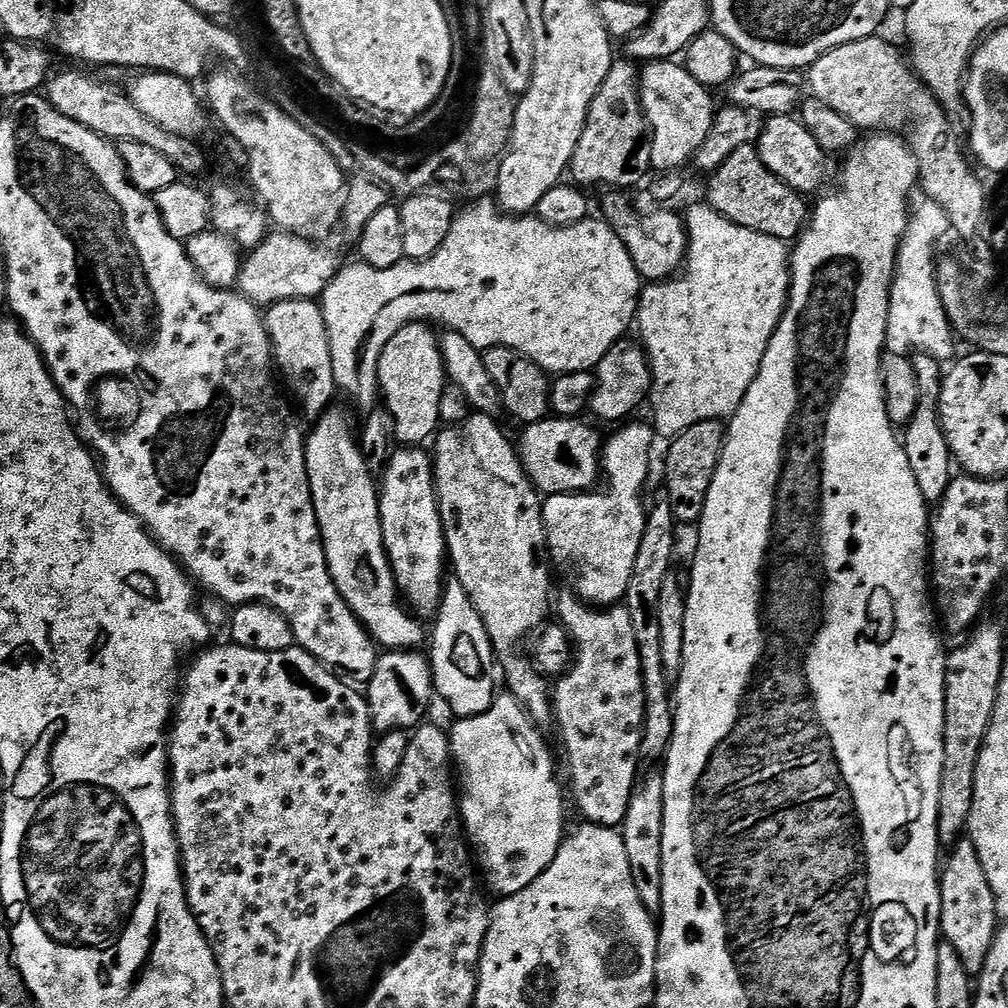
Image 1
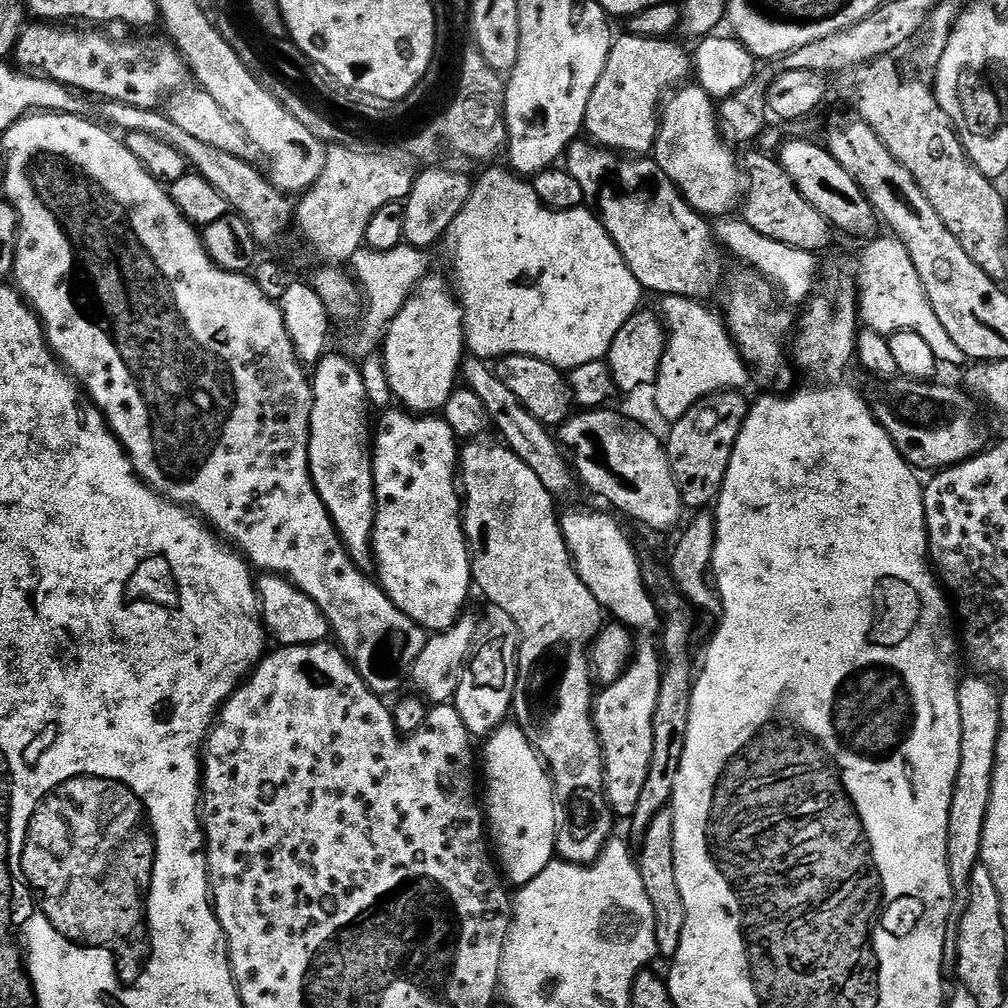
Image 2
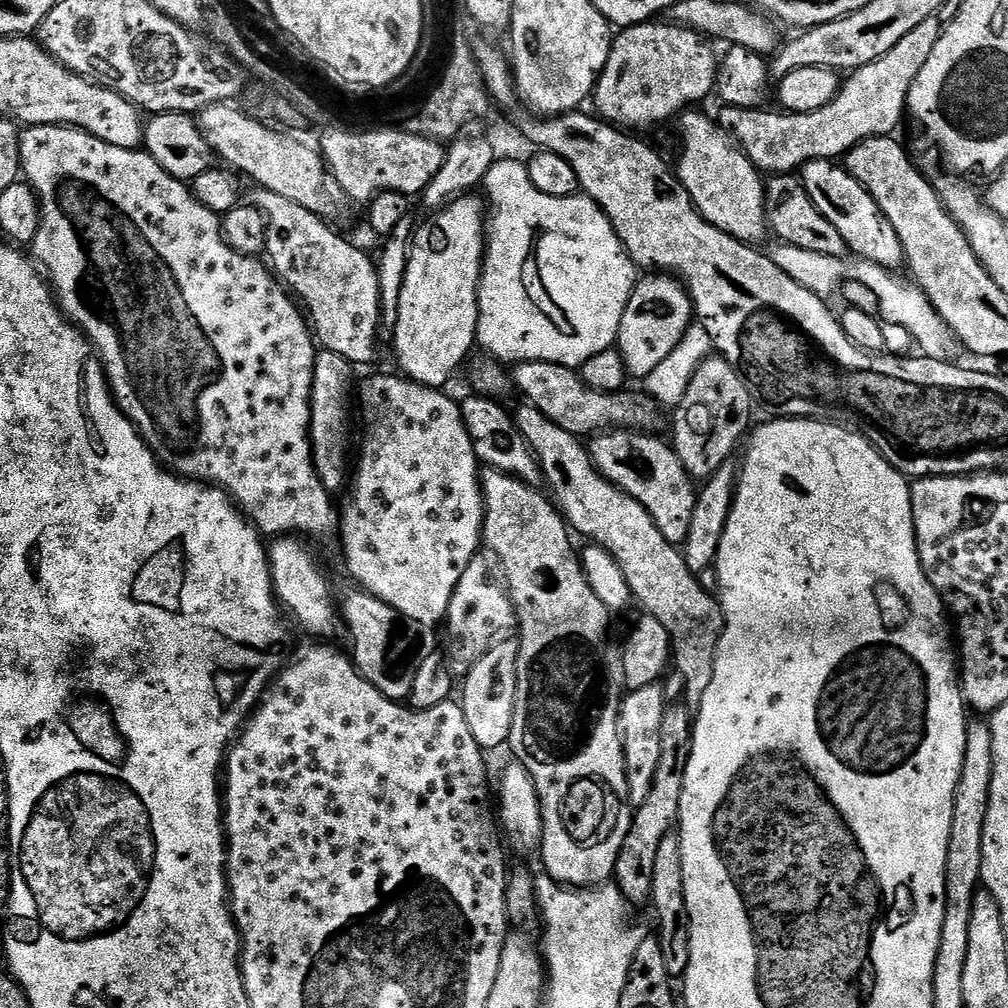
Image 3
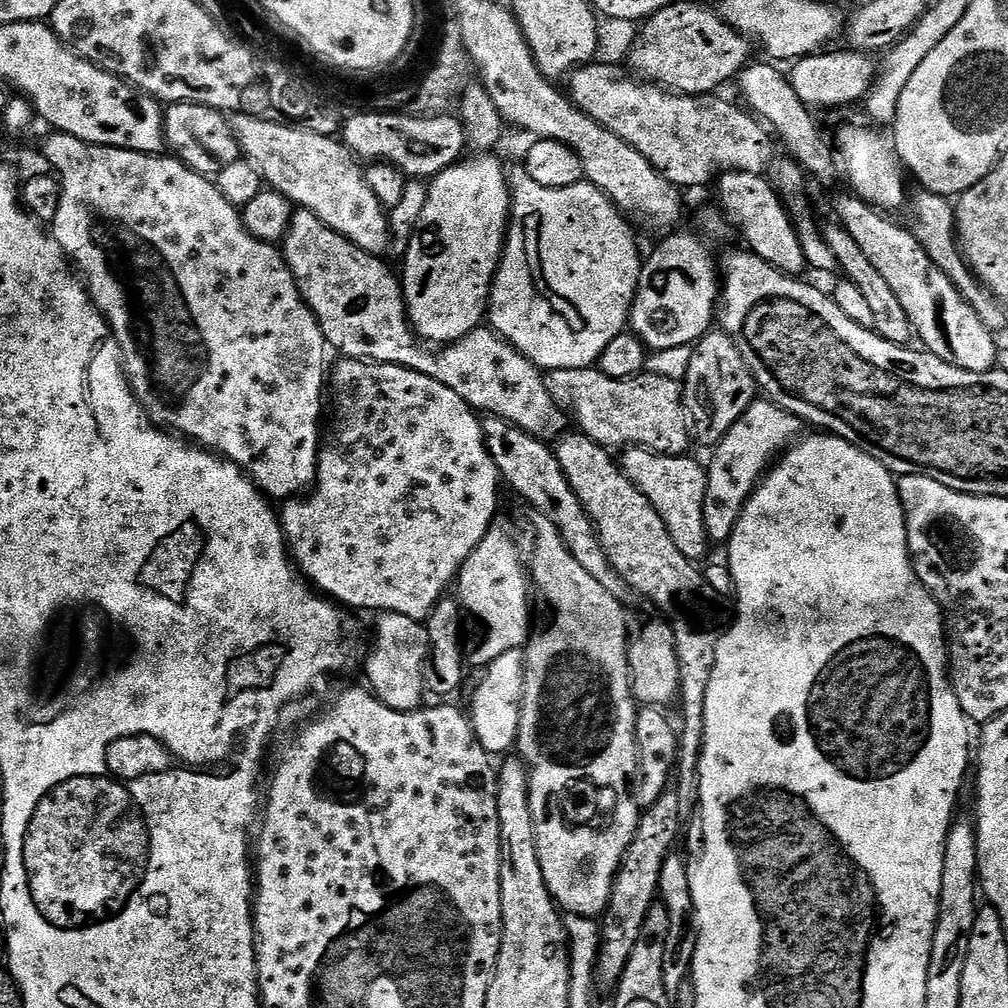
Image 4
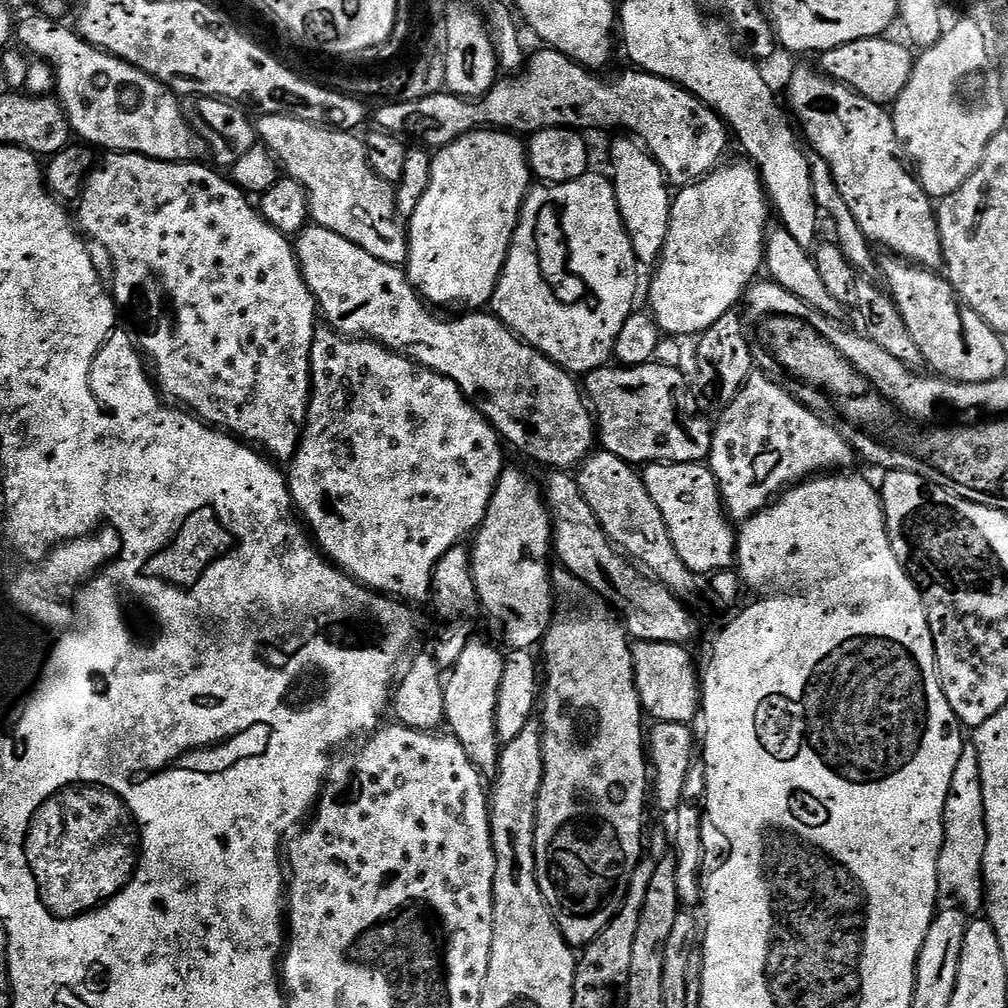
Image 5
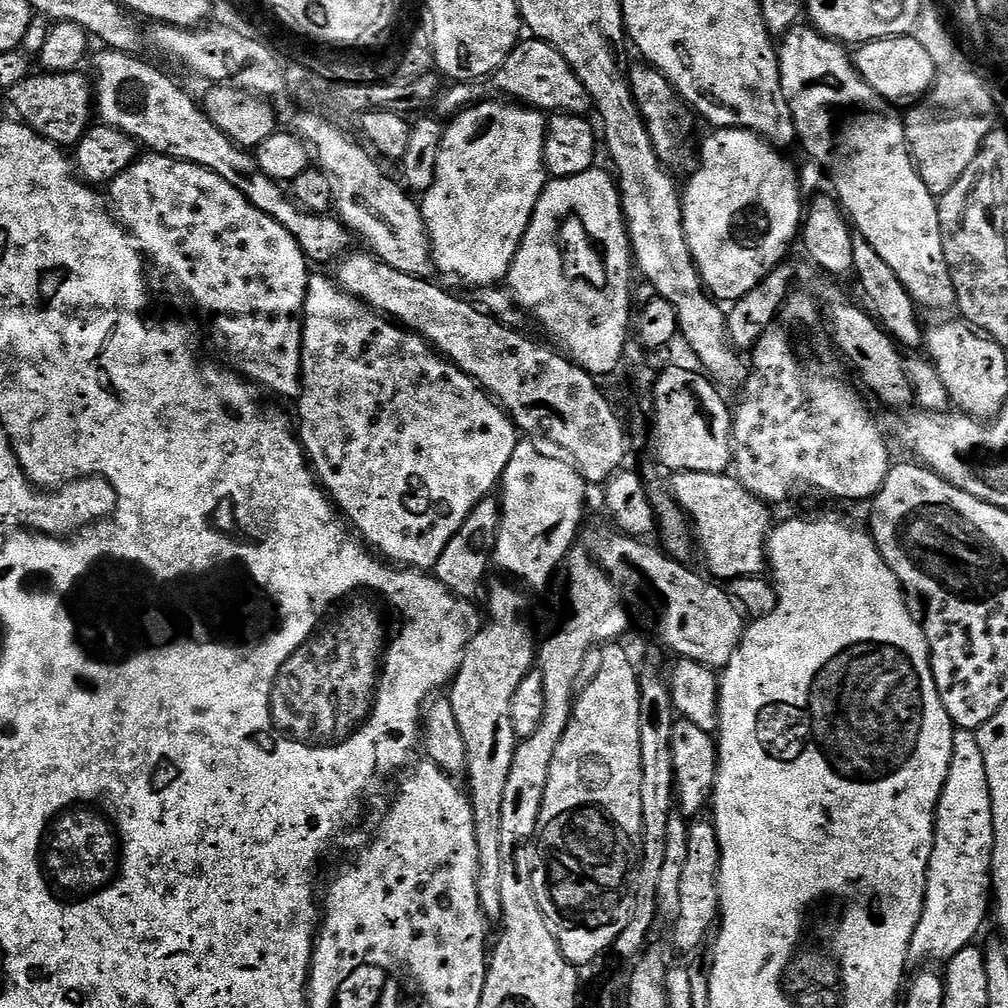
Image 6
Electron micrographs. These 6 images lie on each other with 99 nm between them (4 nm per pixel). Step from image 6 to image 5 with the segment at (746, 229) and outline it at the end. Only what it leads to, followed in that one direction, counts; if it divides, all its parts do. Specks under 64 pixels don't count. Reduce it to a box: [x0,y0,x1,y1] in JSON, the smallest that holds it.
[647,163,770,337]

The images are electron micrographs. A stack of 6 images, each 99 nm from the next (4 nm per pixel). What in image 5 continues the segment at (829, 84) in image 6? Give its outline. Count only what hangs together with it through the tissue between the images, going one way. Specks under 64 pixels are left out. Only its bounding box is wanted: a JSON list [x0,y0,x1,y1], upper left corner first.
[787,67,944,270]

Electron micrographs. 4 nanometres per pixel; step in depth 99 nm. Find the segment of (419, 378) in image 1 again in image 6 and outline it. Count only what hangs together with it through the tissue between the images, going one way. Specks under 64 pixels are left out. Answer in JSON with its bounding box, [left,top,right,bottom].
[420,102,550,290]

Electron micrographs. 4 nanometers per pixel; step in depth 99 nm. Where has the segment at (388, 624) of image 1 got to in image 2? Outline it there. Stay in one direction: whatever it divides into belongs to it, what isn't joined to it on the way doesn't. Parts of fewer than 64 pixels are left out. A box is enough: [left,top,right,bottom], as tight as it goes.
[308,353,376,572]

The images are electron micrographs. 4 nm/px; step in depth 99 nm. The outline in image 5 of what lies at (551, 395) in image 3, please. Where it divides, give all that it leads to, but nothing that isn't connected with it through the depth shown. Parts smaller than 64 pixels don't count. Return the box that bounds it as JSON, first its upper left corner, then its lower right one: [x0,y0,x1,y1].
[582,362,714,466]

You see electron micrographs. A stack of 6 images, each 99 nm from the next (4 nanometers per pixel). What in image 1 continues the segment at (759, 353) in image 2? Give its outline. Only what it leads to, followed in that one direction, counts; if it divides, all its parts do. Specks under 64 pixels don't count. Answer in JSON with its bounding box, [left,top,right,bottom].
[602,190,688,282]

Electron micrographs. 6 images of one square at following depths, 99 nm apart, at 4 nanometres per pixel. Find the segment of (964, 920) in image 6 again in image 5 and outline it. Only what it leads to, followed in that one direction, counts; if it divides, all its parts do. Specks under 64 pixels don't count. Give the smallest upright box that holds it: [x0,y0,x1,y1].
[938,743,986,914]

